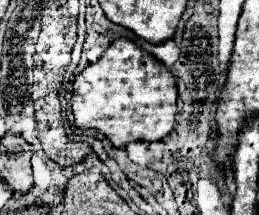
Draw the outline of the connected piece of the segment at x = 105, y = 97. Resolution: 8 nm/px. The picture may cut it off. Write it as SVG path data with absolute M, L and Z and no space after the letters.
M120 37L96 63L76 75L72 113L76 127L96 127L114 147L124 147L130 141L164 139L174 127L176 101L176 79L170 69L134 41Z

